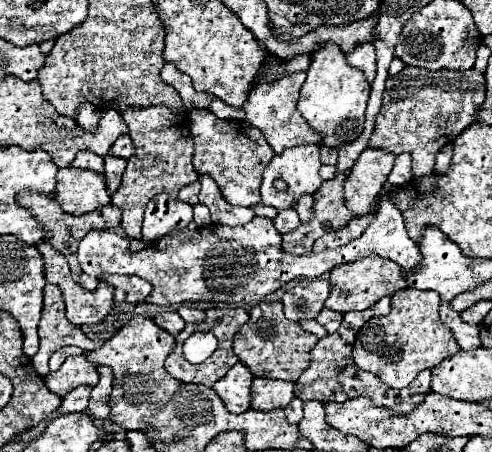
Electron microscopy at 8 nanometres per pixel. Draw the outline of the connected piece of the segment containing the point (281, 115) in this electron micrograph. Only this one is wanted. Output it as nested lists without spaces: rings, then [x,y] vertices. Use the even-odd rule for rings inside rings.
[[[296,72],[280,78],[278,82],[260,82],[250,90],[250,96],[242,110],[246,112],[246,122],[262,130],[268,144],[274,148],[276,154],[282,154],[286,148],[302,146],[302,144],[318,144],[320,136],[308,126],[308,122],[298,114],[296,110],[296,98],[300,92],[300,86],[306,80],[306,72]]]

